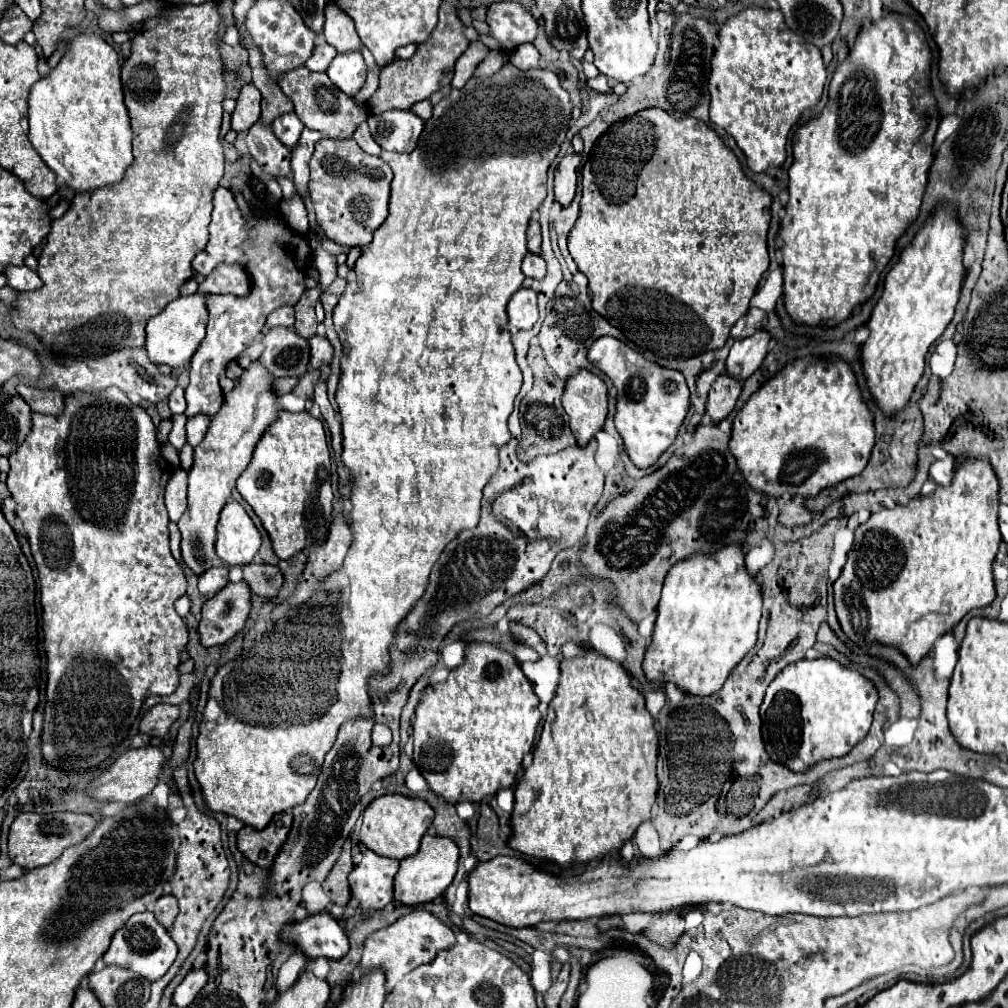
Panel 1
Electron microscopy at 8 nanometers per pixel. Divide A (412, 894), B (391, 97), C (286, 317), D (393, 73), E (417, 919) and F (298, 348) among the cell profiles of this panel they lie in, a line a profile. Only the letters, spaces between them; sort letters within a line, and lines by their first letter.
A
B D
C
E
F

